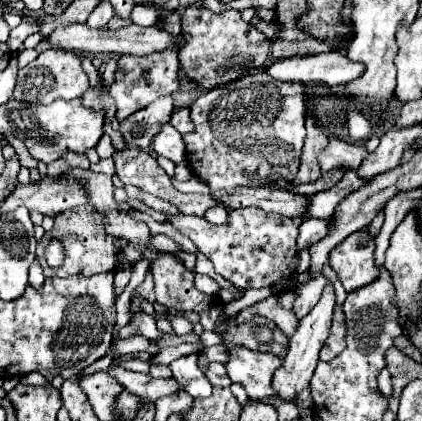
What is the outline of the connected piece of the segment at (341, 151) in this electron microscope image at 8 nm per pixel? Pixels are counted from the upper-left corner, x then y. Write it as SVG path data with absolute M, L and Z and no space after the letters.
M331 136L327 148L323 152L319 152L317 162L323 172L327 172L329 168L335 168L335 166L355 170L355 168L359 168L359 162L365 158L365 154L367 152L363 146L347 144L343 140L339 140L337 136Z

